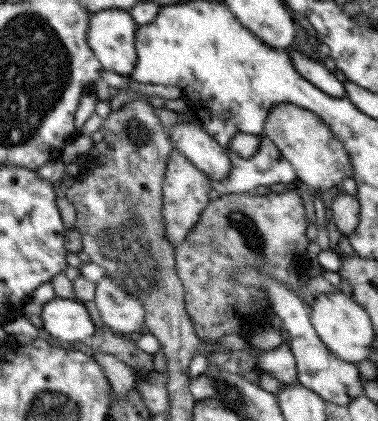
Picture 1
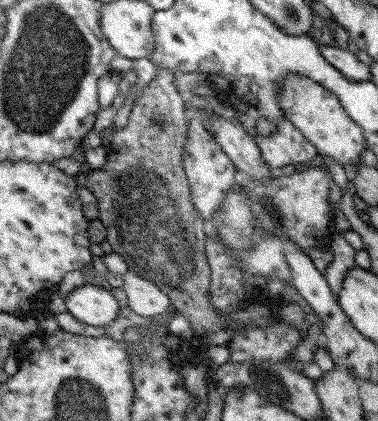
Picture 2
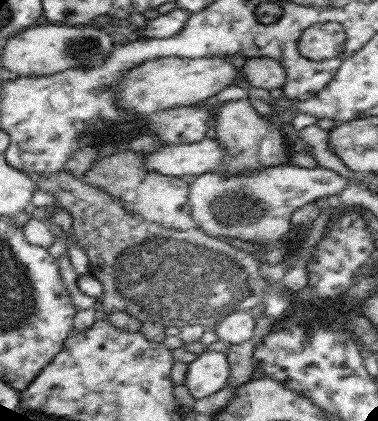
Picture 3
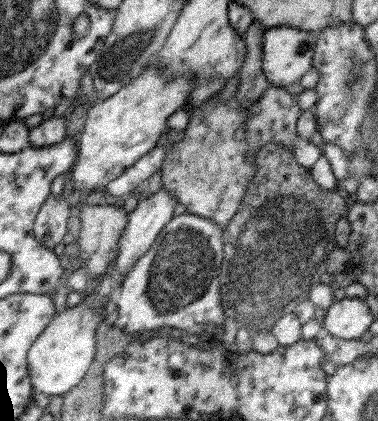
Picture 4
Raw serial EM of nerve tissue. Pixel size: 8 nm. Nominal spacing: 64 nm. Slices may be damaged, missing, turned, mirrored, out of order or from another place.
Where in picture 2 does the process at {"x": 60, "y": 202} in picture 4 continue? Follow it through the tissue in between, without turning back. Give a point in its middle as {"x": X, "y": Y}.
{"x": 369, "y": 182}

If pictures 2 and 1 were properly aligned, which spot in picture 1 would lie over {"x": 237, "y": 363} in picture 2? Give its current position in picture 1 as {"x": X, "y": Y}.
{"x": 207, "y": 380}

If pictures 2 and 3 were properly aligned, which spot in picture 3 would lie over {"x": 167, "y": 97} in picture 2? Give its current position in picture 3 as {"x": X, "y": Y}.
{"x": 82, "y": 193}

